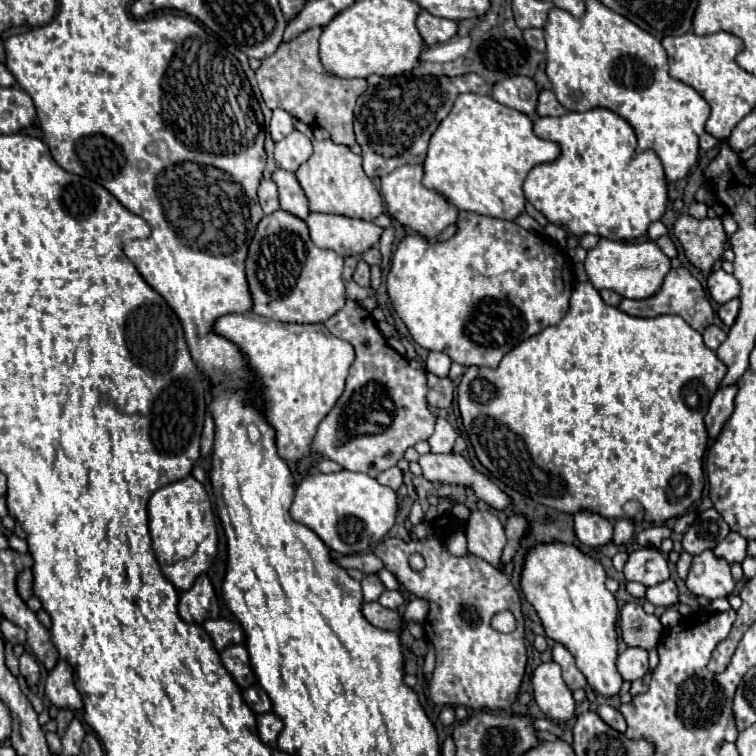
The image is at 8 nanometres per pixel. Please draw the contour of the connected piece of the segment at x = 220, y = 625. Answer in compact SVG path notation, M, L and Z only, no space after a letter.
M208 619L202 623L204 631L210 635L214 641L214 649L222 651L228 645L244 643L244 631L238 625L238 621L228 621L228 619Z

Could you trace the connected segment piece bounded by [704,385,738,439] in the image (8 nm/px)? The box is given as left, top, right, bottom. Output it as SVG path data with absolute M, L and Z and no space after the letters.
M730 385L730 387L722 387L718 389L718 393L714 395L712 403L710 403L710 409L704 417L704 425L706 425L706 431L708 431L708 437L710 439L716 439L722 425L728 421L728 417L732 415L734 411L734 395L736 395L736 385Z

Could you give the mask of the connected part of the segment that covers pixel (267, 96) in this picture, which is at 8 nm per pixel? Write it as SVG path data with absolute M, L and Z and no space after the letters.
M308 29L298 35L290 43L282 43L278 51L266 59L256 69L256 81L262 93L264 103L270 109L284 109L292 117L304 121L306 125L314 123L324 127L330 133L334 143L342 143L346 147L354 145L354 131L352 131L352 117L356 99L368 89L366 79L338 79L330 77L320 63L318 57L318 37L322 29Z

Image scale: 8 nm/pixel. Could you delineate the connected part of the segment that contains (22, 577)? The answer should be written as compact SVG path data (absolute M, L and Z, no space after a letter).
M24 569L22 573L18 573L16 585L18 585L18 595L24 601L28 601L32 597L32 573L30 573L30 569Z

